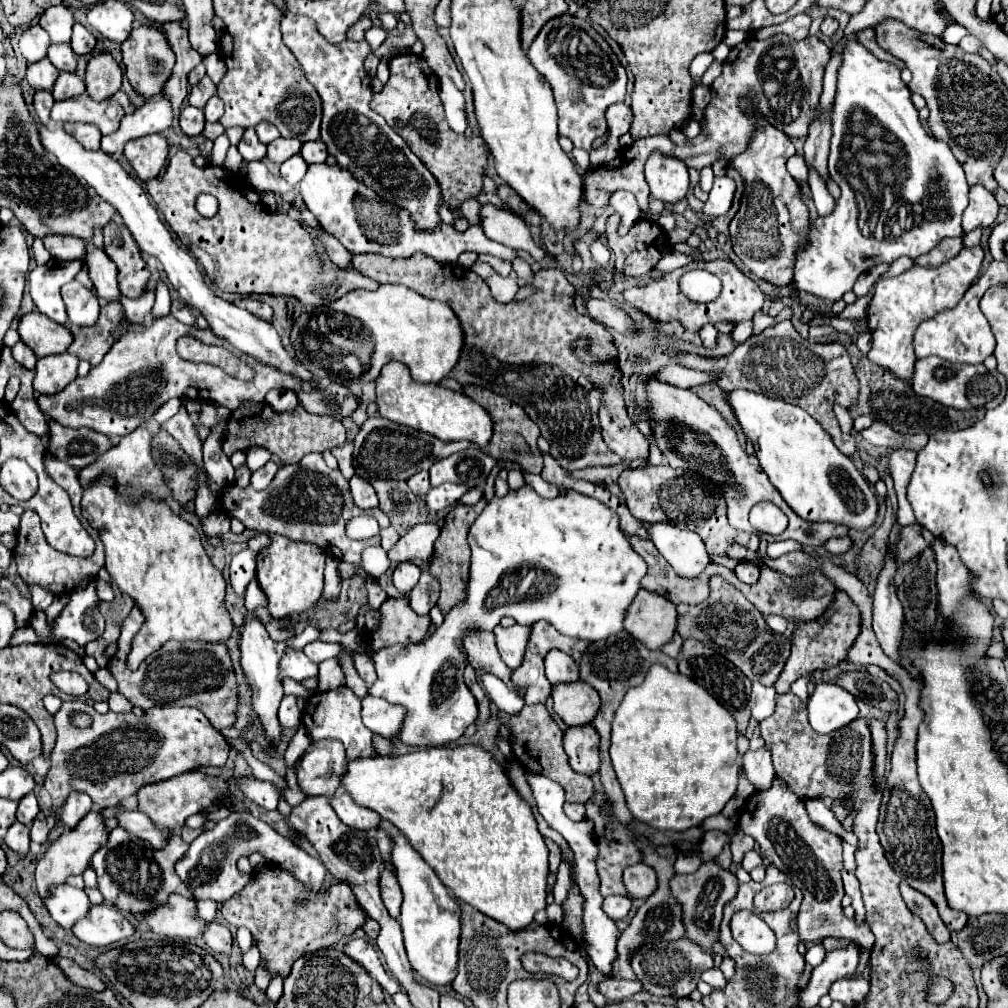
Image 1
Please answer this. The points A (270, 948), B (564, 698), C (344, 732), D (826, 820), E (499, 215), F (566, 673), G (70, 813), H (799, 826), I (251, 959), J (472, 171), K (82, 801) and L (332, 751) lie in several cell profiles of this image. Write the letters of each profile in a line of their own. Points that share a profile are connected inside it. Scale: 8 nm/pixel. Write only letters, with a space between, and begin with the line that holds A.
A
B
C
D
E
F
G K
H
I
J
L

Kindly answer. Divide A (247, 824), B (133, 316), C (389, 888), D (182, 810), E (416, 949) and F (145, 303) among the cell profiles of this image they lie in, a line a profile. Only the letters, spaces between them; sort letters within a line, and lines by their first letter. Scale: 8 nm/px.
A
B F
C
D
E

